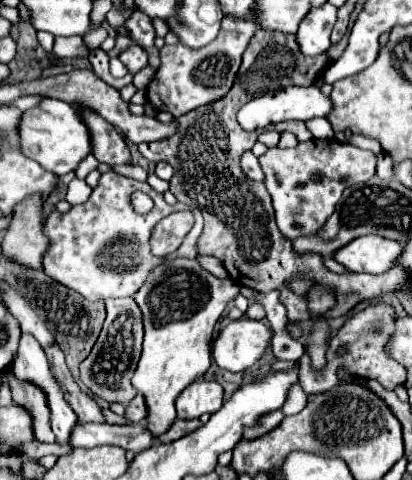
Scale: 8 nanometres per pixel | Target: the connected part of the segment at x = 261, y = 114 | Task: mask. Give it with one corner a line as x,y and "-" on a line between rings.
311,85
311,87
287,87
287,89
281,89
277,93
257,97
257,99
249,101
247,105
243,105
241,111
237,113
237,121
245,131
257,131
257,129
265,129
267,125
275,125
275,123
285,121
285,119
307,121
313,117
327,117
331,113
331,109
333,109
331,97
323,95
319,87
315,87
315,85

